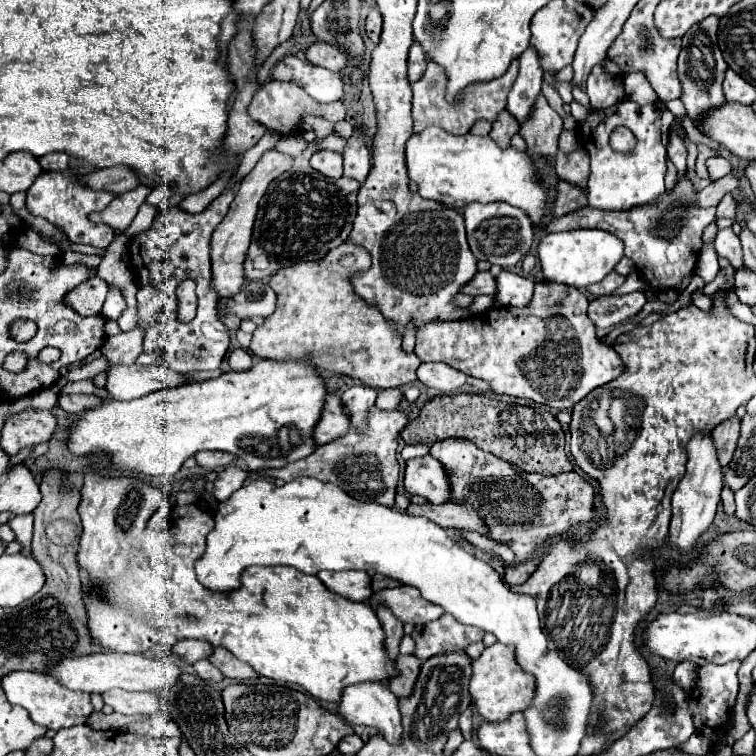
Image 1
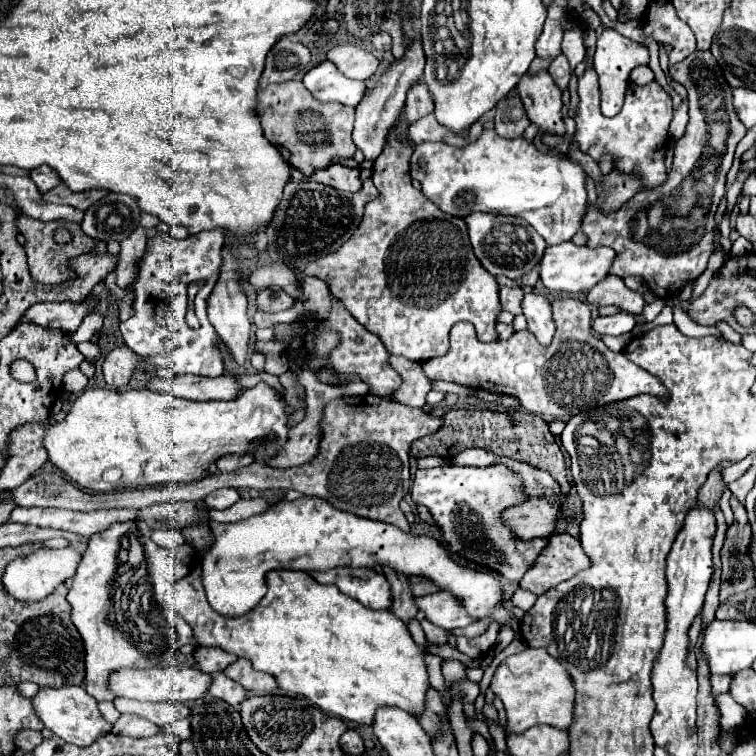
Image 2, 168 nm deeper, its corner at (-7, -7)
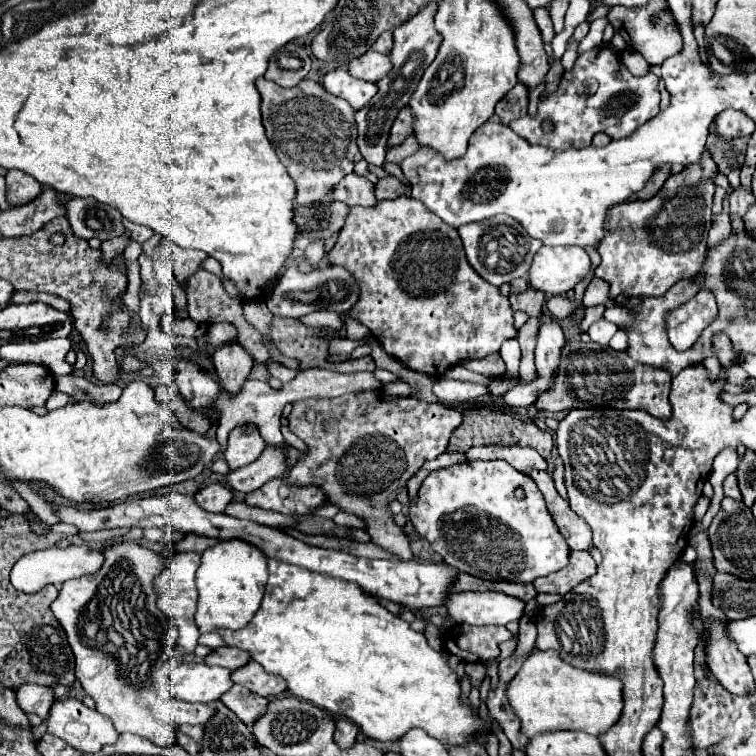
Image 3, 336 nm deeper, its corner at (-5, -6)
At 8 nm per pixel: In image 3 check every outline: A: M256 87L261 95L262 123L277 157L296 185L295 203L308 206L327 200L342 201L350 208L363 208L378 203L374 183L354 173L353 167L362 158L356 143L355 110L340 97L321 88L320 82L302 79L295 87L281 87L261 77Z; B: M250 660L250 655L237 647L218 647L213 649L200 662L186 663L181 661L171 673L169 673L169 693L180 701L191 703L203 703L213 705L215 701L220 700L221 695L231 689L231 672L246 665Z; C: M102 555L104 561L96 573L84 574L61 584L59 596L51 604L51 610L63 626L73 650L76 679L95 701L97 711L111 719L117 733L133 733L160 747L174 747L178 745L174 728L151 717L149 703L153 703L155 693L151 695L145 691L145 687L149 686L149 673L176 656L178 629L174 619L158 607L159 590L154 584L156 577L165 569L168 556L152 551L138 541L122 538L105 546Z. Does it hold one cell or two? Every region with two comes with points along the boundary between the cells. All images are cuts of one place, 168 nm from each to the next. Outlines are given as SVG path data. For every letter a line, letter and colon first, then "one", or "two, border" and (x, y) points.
A: two, border (352, 172), (345, 174), (331, 188), (329, 195), (332, 199)
B: two, border (201, 661), (210, 665), (225, 666), (232, 671)
C: one

